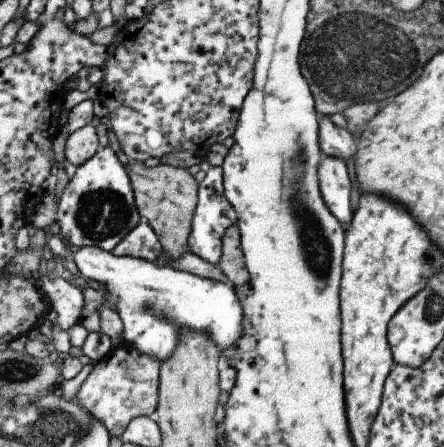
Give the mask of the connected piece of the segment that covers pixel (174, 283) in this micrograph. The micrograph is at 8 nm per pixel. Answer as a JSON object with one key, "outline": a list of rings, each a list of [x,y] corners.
{"outline":[[[95,246],[77,249],[74,262],[88,286],[104,291],[105,305],[114,307],[120,313],[125,334],[123,341],[136,347],[142,354],[159,358],[160,363],[172,355],[181,330],[197,330],[209,334],[210,341],[217,344],[222,353],[222,361],[226,351],[236,345],[244,330],[244,311],[240,299],[236,296],[235,287],[229,282],[224,284],[203,279],[188,272],[178,271],[170,265],[159,267],[157,263],[129,256],[116,256]]]}

